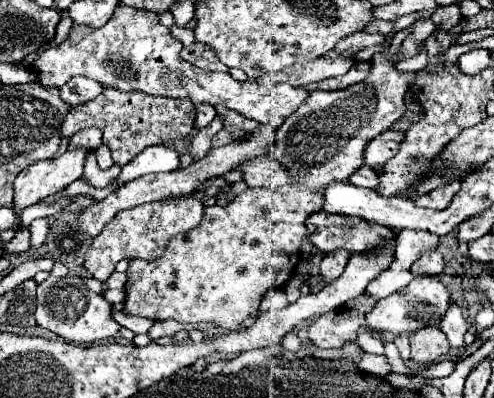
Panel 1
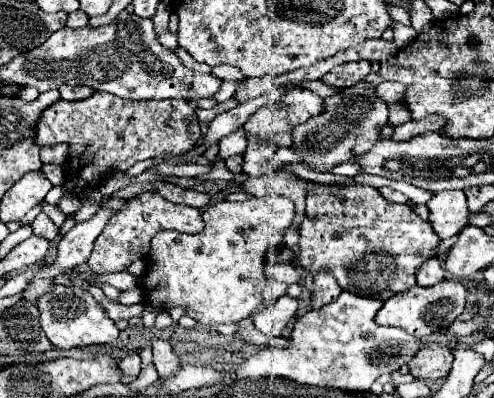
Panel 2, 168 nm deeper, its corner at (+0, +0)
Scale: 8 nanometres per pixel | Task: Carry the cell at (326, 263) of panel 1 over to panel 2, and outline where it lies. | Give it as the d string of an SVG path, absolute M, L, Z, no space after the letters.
M318 271L314 275L314 291L312 291L312 309L320 309L326 303L332 303L342 293L330 271Z

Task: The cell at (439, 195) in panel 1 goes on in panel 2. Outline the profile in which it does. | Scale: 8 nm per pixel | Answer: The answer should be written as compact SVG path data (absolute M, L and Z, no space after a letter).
M442 191L428 201L430 223L440 239L456 235L468 223L468 203L464 191Z

